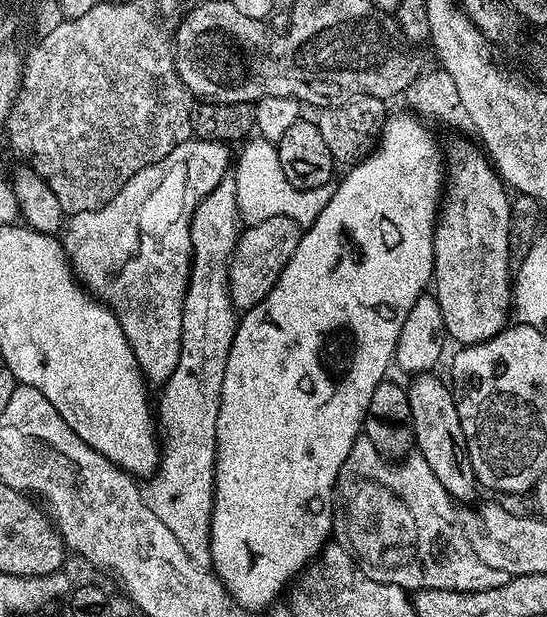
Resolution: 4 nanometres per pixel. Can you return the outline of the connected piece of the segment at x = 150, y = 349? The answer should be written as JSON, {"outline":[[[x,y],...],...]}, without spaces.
{"outline":[[[202,139],[182,141],[180,145],[173,147],[173,151],[169,151],[169,155],[165,155],[165,159],[137,171],[137,175],[130,177],[117,191],[117,195],[113,195],[113,199],[109,199],[109,203],[105,203],[100,209],[70,214],[66,218],[65,228],[62,230],[62,233],[64,232],[63,237],[61,236],[63,253],[67,257],[71,272],[75,275],[75,280],[96,302],[106,305],[115,314],[117,323],[121,325],[121,331],[125,331],[125,339],[129,339],[129,347],[133,347],[133,355],[137,359],[139,370],[143,372],[143,380],[151,387],[166,385],[169,375],[173,375],[173,367],[177,365],[177,359],[181,353],[181,315],[183,314],[183,304],[187,294],[187,284],[191,278],[191,262],[193,260],[191,220],[195,214],[195,208],[228,176],[229,166],[233,161],[233,153],[230,153],[227,149],[230,148],[221,141],[205,141]]]}

